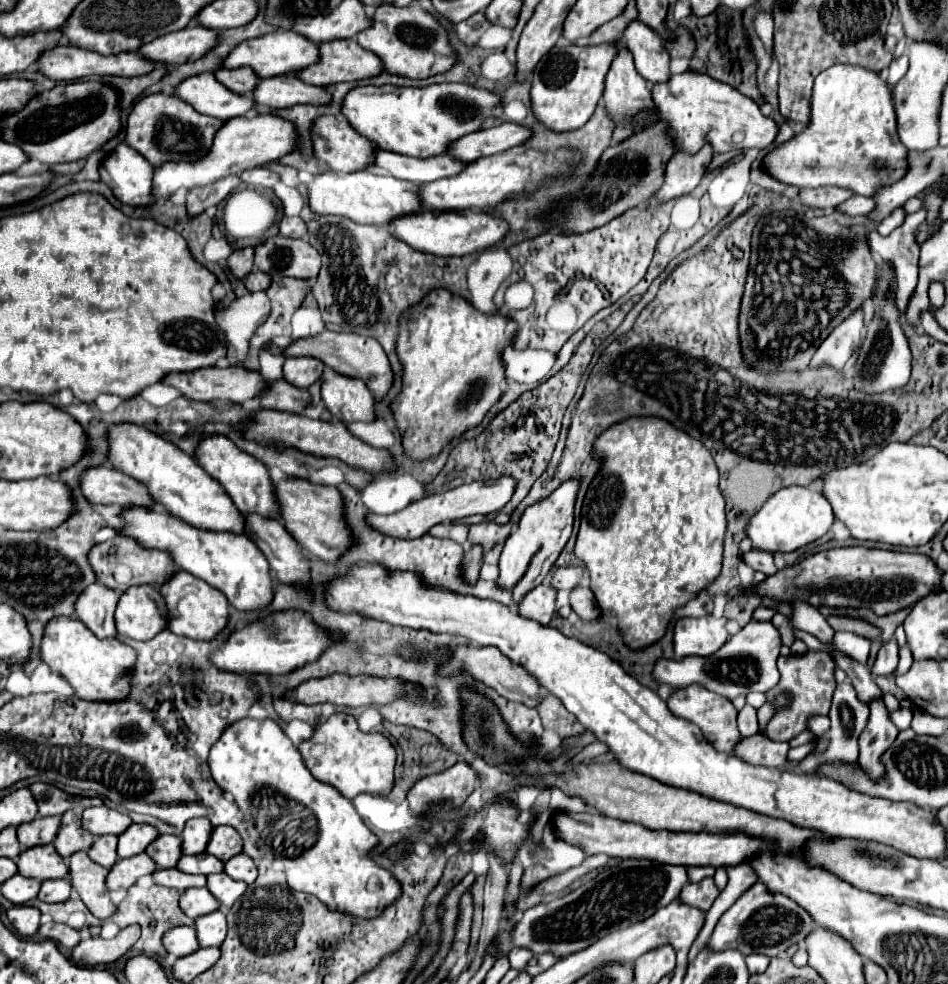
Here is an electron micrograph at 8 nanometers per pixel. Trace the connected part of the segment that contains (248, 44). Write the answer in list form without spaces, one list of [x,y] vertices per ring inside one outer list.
[[[275,30],[271,34],[253,38],[253,40],[243,40],[239,46],[235,46],[227,58],[223,58],[221,66],[225,68],[239,68],[239,66],[249,66],[259,78],[271,78],[287,72],[297,72],[319,58],[319,48],[313,42],[307,42],[301,34],[287,32],[287,30]]]

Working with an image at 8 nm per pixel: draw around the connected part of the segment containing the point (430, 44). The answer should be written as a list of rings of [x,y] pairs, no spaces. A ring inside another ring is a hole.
[[[393,4],[379,6],[371,18],[371,26],[357,34],[357,42],[377,54],[387,72],[407,78],[429,78],[449,70],[455,62],[445,28],[421,8],[399,8]]]

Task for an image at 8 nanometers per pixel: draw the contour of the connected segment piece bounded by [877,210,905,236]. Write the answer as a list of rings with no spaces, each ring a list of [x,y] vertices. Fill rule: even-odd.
[[[905,210],[893,212],[891,216],[887,216],[887,218],[877,226],[877,232],[879,232],[881,236],[887,236],[889,232],[893,232],[893,230],[903,222],[903,218],[905,218]]]

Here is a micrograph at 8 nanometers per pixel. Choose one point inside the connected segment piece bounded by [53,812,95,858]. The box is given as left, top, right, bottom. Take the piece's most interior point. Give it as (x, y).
(71, 837)

